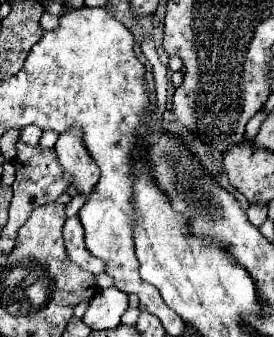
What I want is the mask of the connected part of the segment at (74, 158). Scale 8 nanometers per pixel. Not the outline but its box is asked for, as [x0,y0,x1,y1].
[54,130,100,200]

